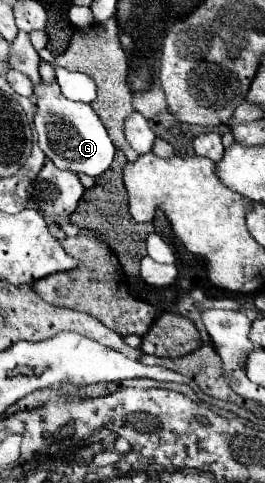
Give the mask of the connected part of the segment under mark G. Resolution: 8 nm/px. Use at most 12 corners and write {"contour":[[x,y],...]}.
{"contour":[[33,87],[41,151],[97,177],[115,147],[91,105]]}

